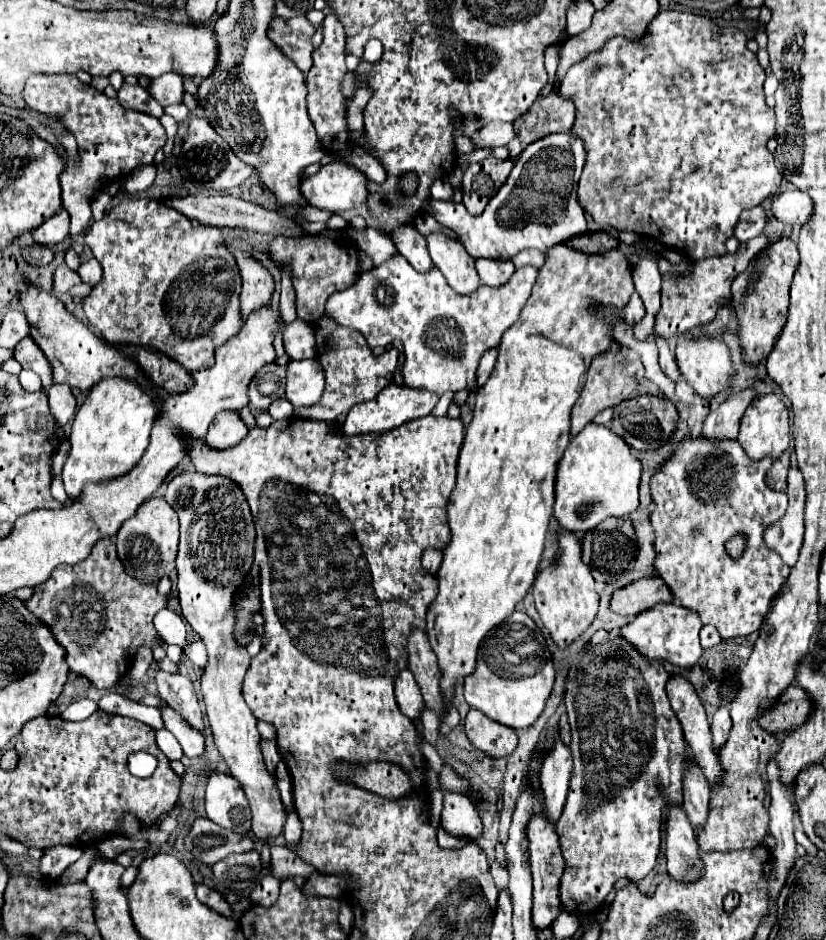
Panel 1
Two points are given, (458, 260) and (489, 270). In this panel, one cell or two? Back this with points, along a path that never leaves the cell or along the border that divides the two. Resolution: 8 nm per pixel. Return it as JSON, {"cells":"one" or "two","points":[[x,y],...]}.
{"cells":"two","points":[[475,260],[475,267],[479,279],[481,280],[481,284]]}

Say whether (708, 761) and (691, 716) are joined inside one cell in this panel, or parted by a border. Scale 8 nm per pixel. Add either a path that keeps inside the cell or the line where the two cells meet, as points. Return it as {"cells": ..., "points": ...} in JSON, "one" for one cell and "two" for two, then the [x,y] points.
{"cells":"one","points":[[700,737]]}

